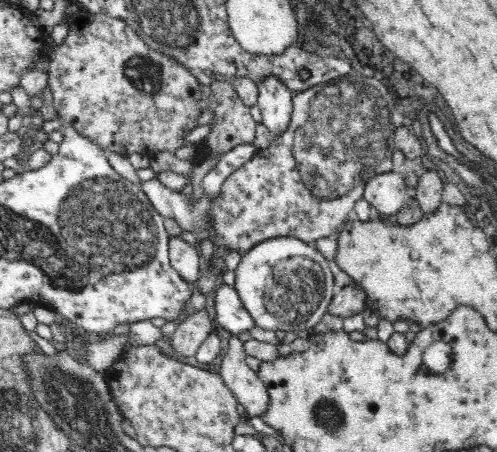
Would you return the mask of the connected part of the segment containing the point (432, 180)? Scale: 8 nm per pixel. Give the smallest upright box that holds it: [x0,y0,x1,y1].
[413,160,443,215]

